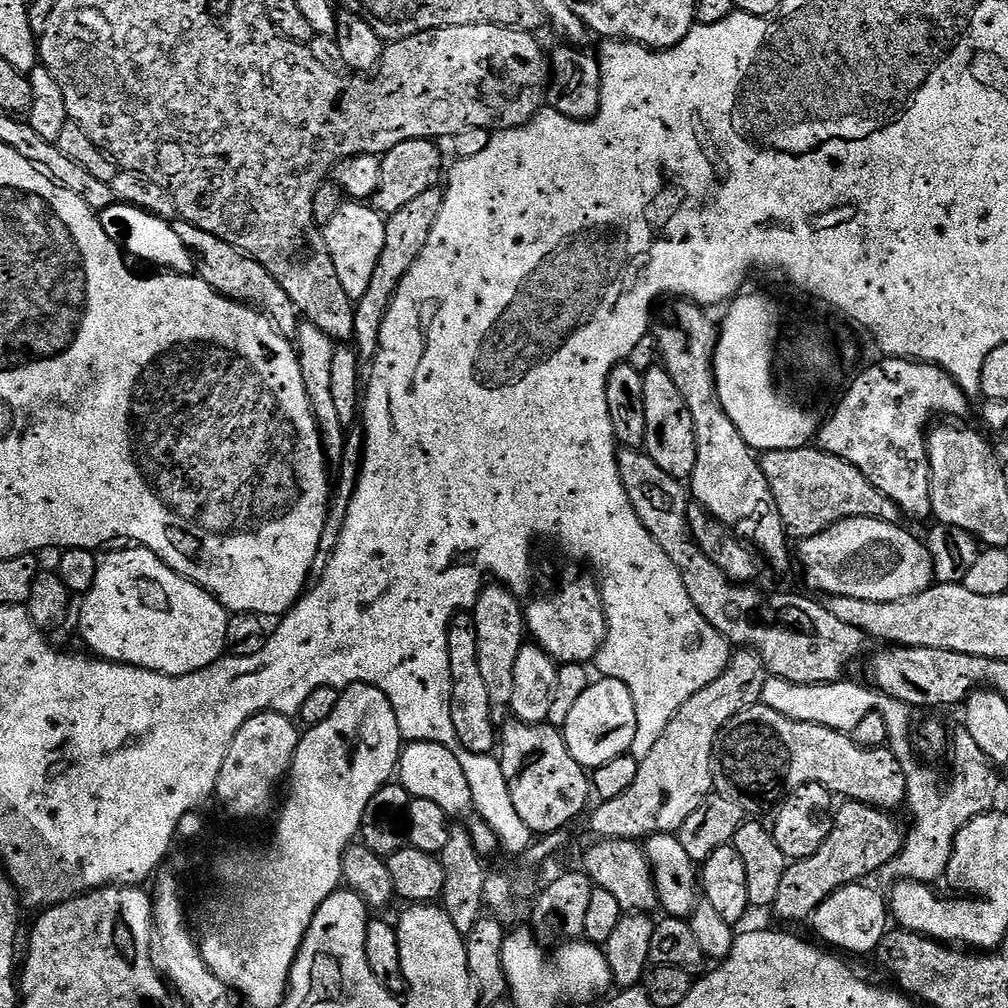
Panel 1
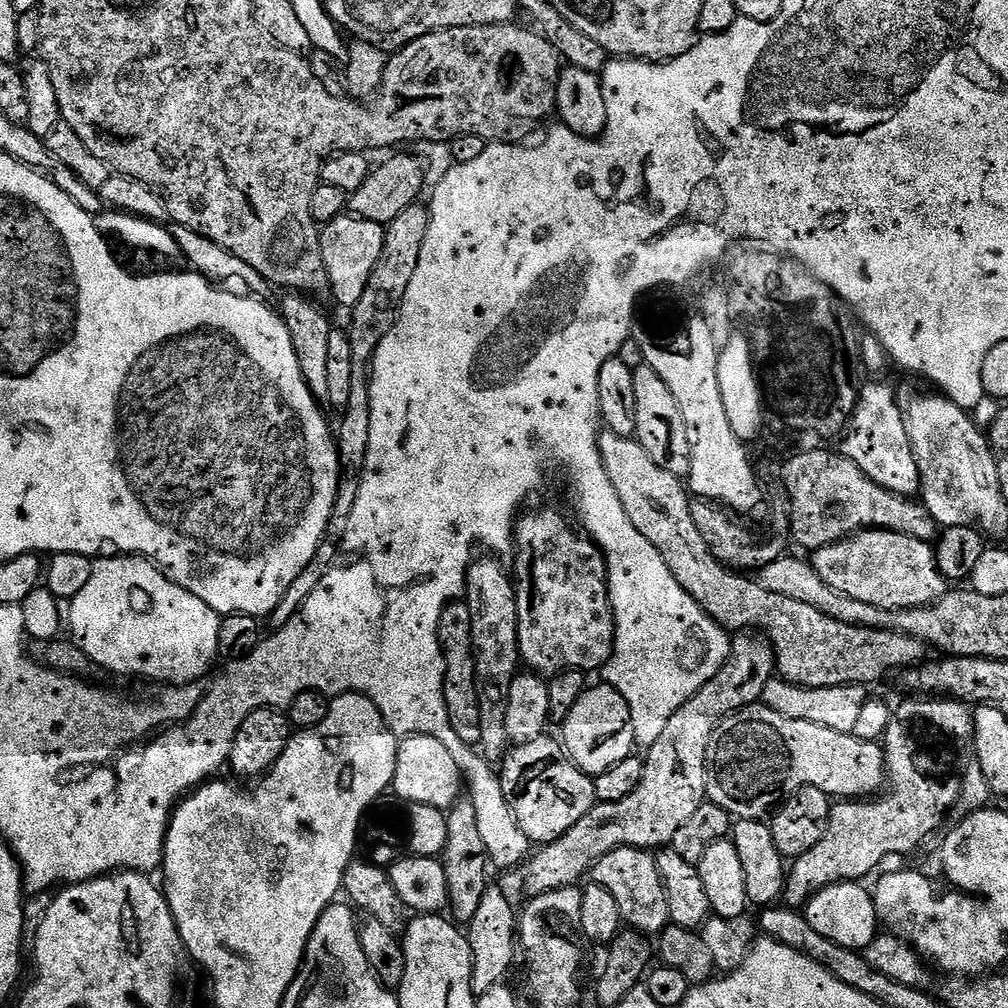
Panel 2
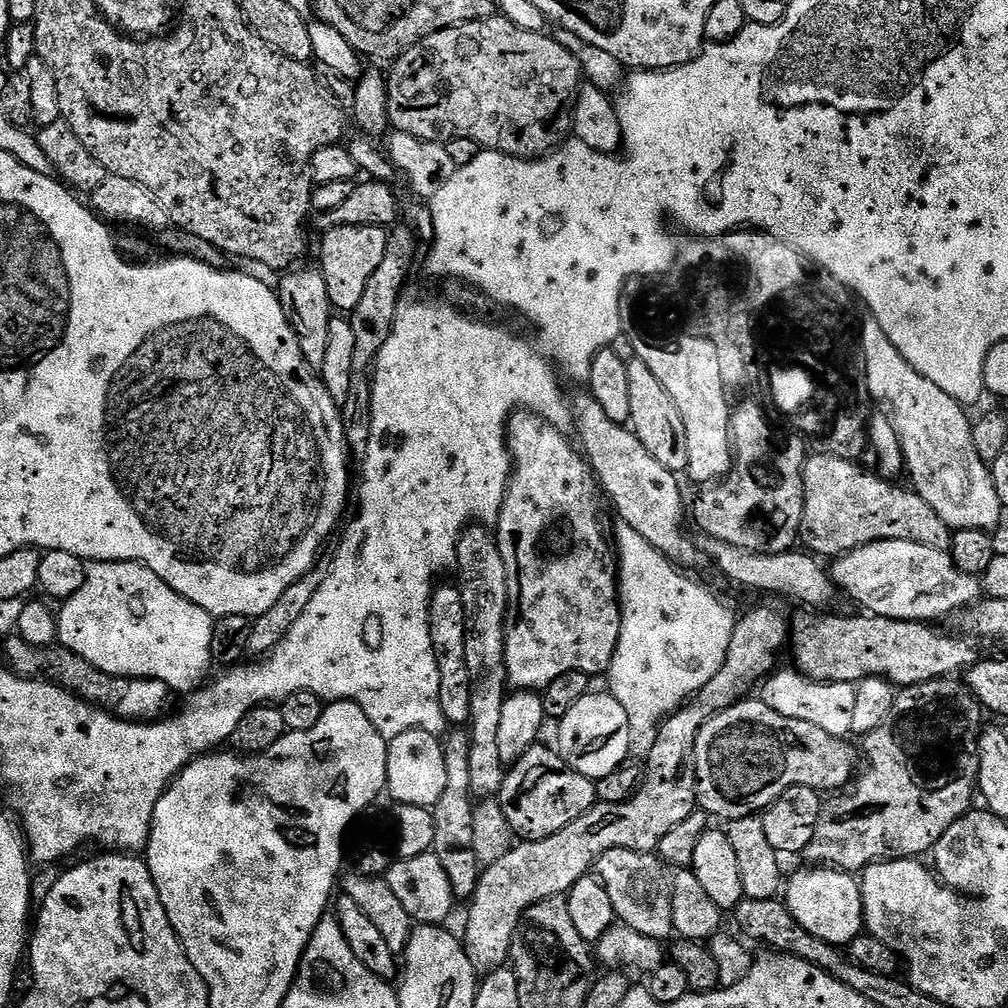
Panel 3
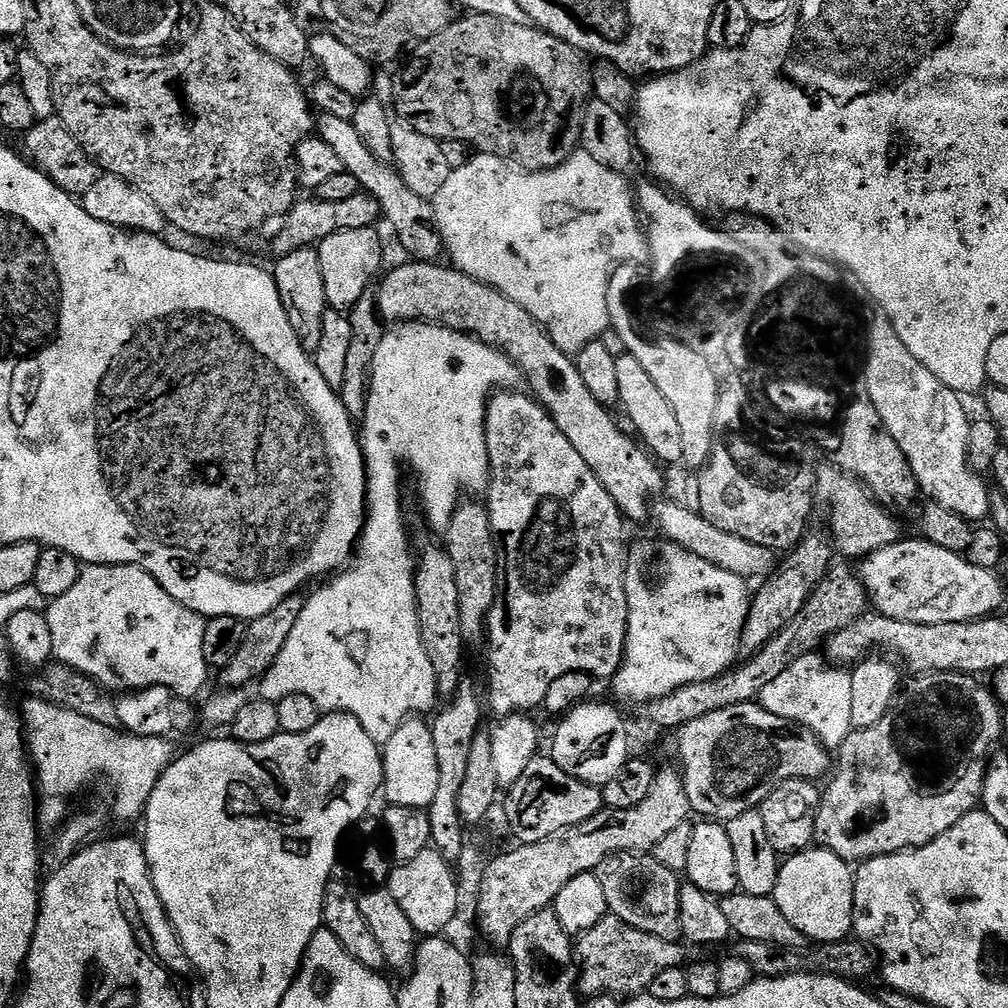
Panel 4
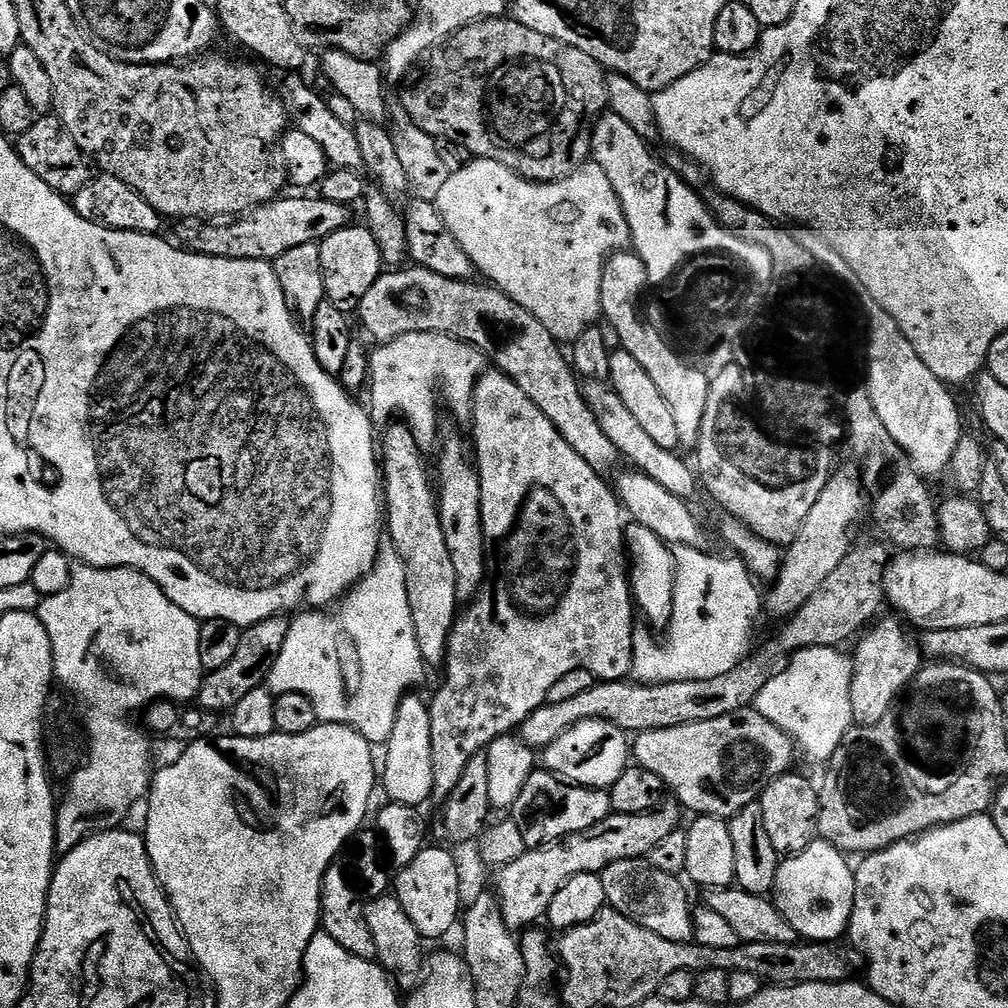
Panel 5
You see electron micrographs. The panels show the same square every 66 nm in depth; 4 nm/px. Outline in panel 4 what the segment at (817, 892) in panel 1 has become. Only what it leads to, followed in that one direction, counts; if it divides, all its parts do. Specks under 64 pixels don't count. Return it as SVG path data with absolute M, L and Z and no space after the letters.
M926 672L917 675L913 680L916 681L908 689L905 687L892 701L892 708L884 715L882 722L878 722L869 728L855 729L838 749L840 765L837 768L835 765L834 775L827 781L827 783L829 782L828 789L825 787L820 797L820 809L816 815L815 839L815 843L819 847L838 854L838 858L849 862L863 862L873 860L875 856L889 856L895 852L907 852L913 848L921 848L930 842L934 842L942 834L946 834L946 830L950 830L950 826L954 826L962 818L966 818L966 814L977 811L980 804L980 795L982 794L989 759L997 747L995 744L999 742L1000 735L1004 732L1004 716L1000 713L1002 708L994 695L993 689L991 687L983 688L976 681L979 679L975 675L963 672Z

